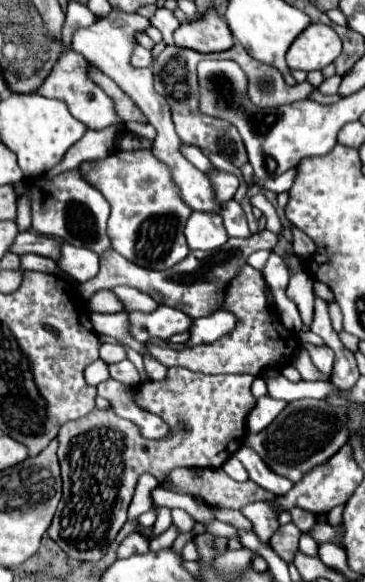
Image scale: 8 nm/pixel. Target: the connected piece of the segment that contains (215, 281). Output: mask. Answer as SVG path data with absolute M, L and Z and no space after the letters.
M265 229L247 239L229 239L223 245L223 249L215 249L209 253L191 251L185 257L185 261L181 261L181 265L175 265L173 269L165 269L165 271L153 271L153 269L133 265L131 261L121 257L115 249L107 249L99 257L101 259L99 273L91 281L81 283L77 289L79 289L81 297L87 301L93 293L97 293L101 289L113 289L115 285L129 285L129 287L137 287L137 289L149 293L161 305L181 309L191 317L207 317L221 307L227 287L231 285L235 275L241 271L241 267L247 265L247 257L259 249L271 251L275 247L275 243L277 243L277 235Z

